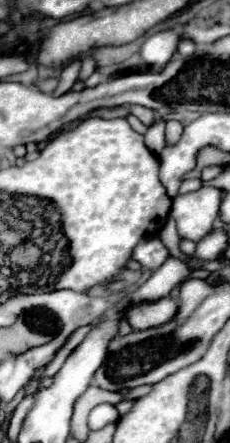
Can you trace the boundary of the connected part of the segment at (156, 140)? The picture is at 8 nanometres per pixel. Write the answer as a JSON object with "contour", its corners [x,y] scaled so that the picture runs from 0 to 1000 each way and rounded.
{"contour":[[[674,251],[674,273],[648,287],[648,296],[630,300],[630,327],[665,341],[665,345],[700,345],[709,327],[717,327],[717,269]]]}

